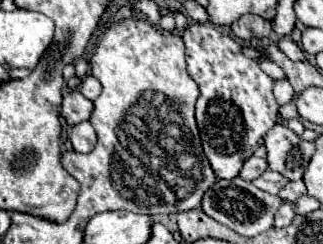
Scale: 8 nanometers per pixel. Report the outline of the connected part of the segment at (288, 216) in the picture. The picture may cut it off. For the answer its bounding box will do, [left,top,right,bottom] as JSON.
[275,203,295,227]

